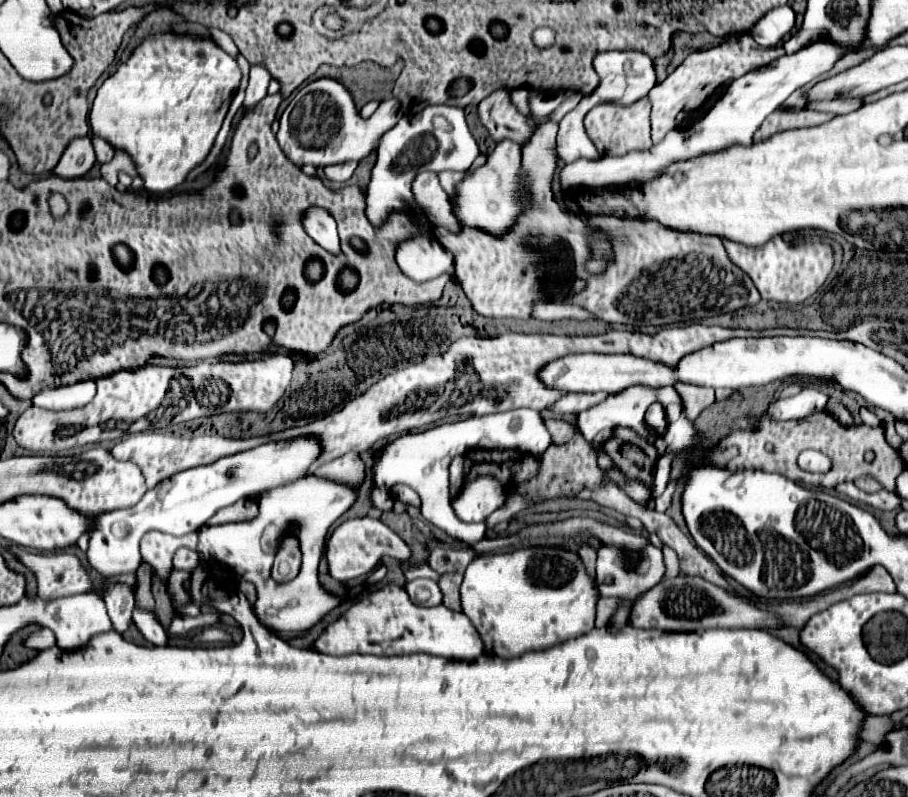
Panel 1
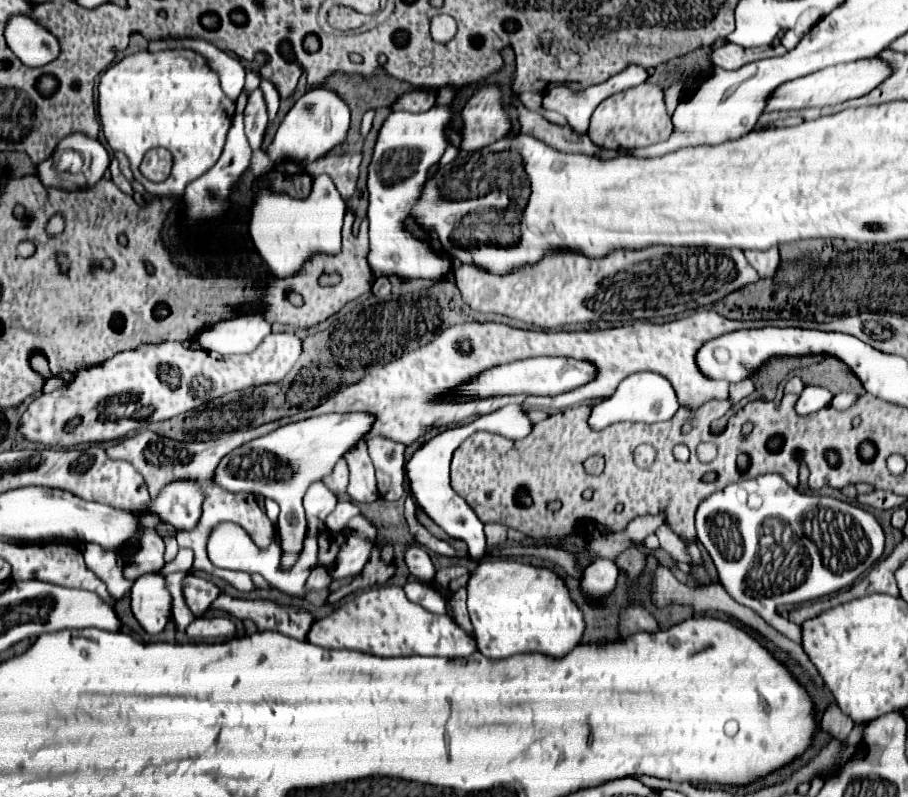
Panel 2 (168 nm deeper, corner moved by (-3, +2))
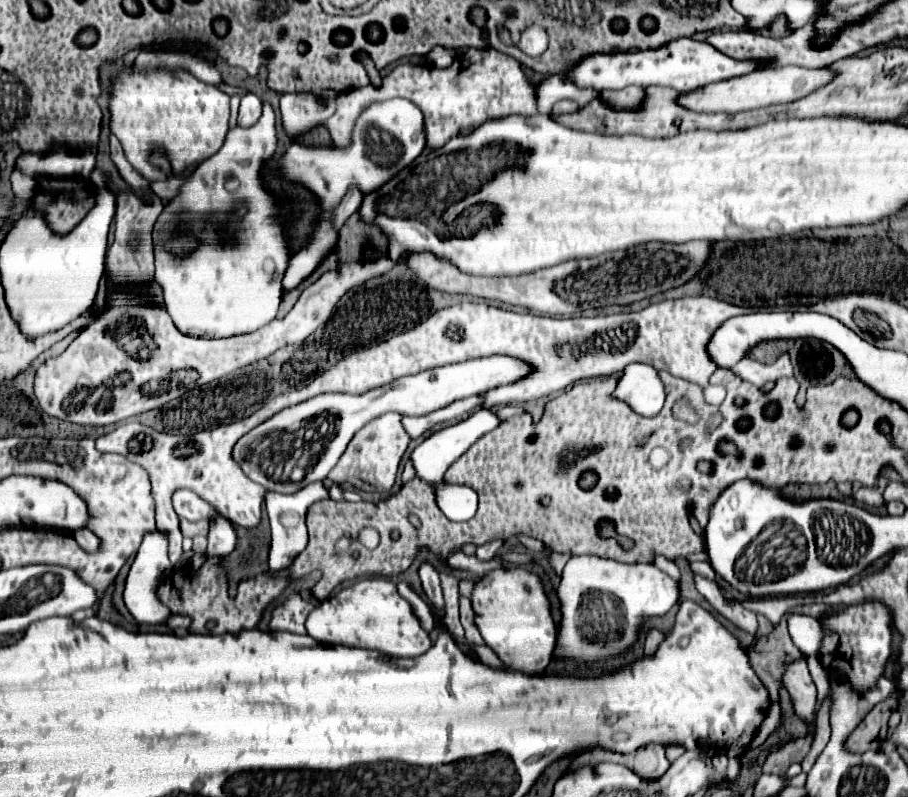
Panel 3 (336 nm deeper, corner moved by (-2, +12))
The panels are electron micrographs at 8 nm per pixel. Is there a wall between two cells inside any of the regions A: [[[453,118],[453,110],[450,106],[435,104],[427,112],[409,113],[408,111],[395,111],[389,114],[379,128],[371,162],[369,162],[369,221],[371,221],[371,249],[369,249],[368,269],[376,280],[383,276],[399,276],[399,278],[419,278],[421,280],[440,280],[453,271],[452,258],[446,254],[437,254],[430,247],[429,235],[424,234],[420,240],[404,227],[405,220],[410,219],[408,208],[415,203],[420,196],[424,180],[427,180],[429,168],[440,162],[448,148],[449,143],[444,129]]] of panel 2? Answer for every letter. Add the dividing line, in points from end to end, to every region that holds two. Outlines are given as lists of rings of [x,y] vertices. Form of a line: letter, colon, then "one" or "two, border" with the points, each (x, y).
A: one

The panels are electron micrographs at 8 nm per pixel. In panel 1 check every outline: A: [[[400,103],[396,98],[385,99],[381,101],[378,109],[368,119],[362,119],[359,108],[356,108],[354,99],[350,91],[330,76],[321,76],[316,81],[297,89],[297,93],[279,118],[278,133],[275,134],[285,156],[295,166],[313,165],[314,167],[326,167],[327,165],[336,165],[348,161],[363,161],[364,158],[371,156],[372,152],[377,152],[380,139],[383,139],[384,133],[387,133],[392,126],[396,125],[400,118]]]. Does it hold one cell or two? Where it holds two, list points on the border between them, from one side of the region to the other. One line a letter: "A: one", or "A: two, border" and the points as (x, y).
A: one

